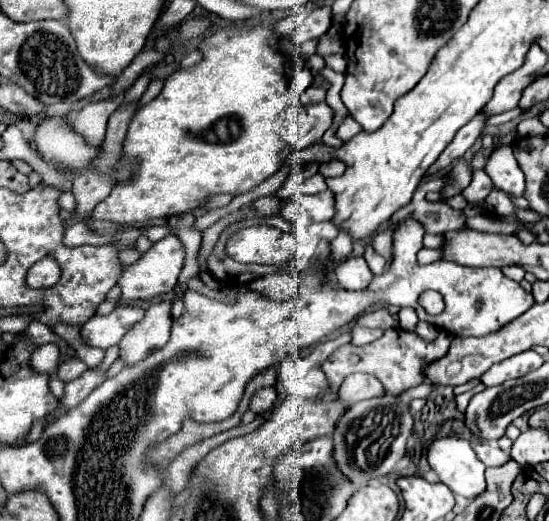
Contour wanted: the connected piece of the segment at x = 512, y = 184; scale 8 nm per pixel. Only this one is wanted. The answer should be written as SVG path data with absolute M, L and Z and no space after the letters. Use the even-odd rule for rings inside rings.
M511 145L491 151L485 167L489 169L489 177L493 179L495 187L499 187L505 193L513 193L517 197L523 195L525 177L523 177L523 171L519 169L517 161L513 159Z

